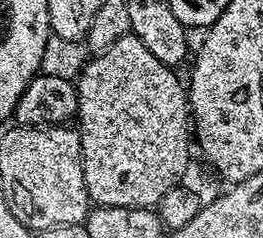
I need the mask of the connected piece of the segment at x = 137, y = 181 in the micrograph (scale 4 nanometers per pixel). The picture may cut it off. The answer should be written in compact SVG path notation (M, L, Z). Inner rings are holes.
M132 33L120 36L120 40L116 40L116 44L112 44L102 54L93 55L93 57L91 57L83 67L82 73L79 74L76 79L76 85L78 88L78 117L76 119L76 129L78 131L78 137L82 139L82 167L84 168L84 184L86 185L86 191L88 192L91 203L97 204L99 206L144 206L147 208L154 208L157 207L158 202L163 196L165 196L165 194L169 193L171 189L177 187L179 183L183 181L181 178L185 176L186 165L188 165L190 162L190 146L192 150L192 118L188 113L187 87L184 85L183 79L181 82L181 80L178 79L174 73L175 71L171 69L171 67L164 65L155 56L152 56L152 54L148 52L146 48L144 48L144 44L141 43L140 39L138 39L137 36Z

